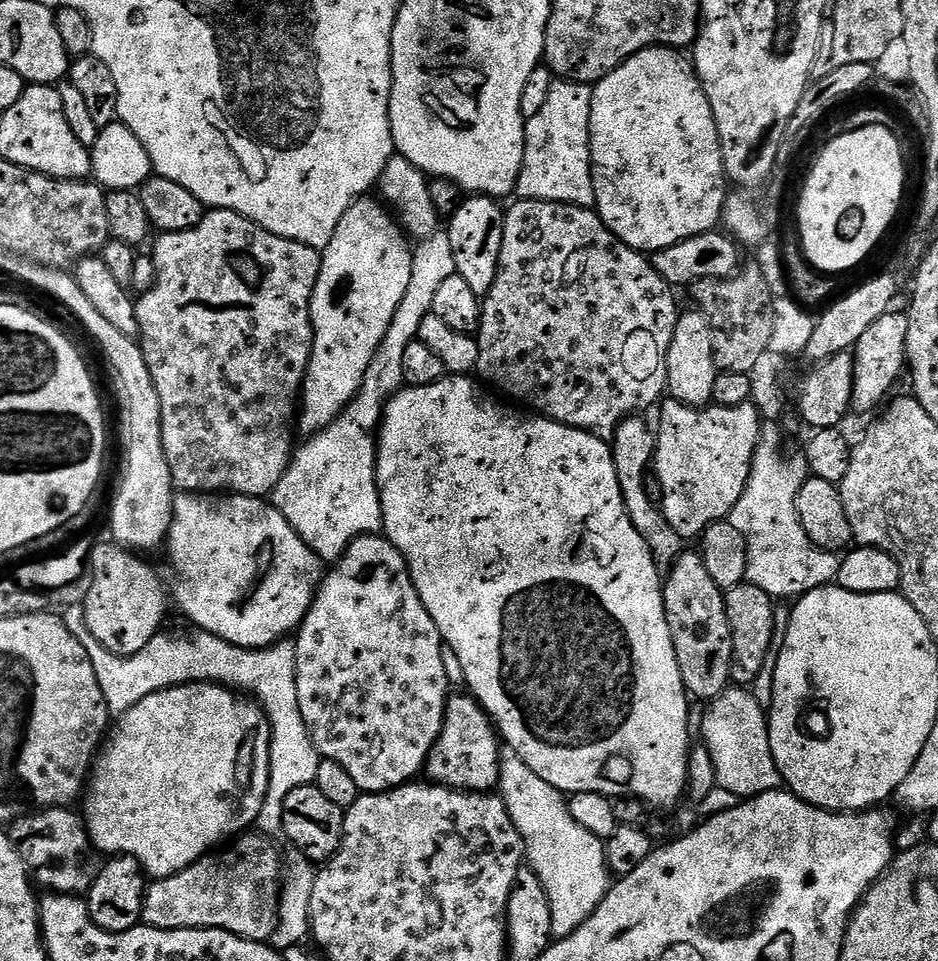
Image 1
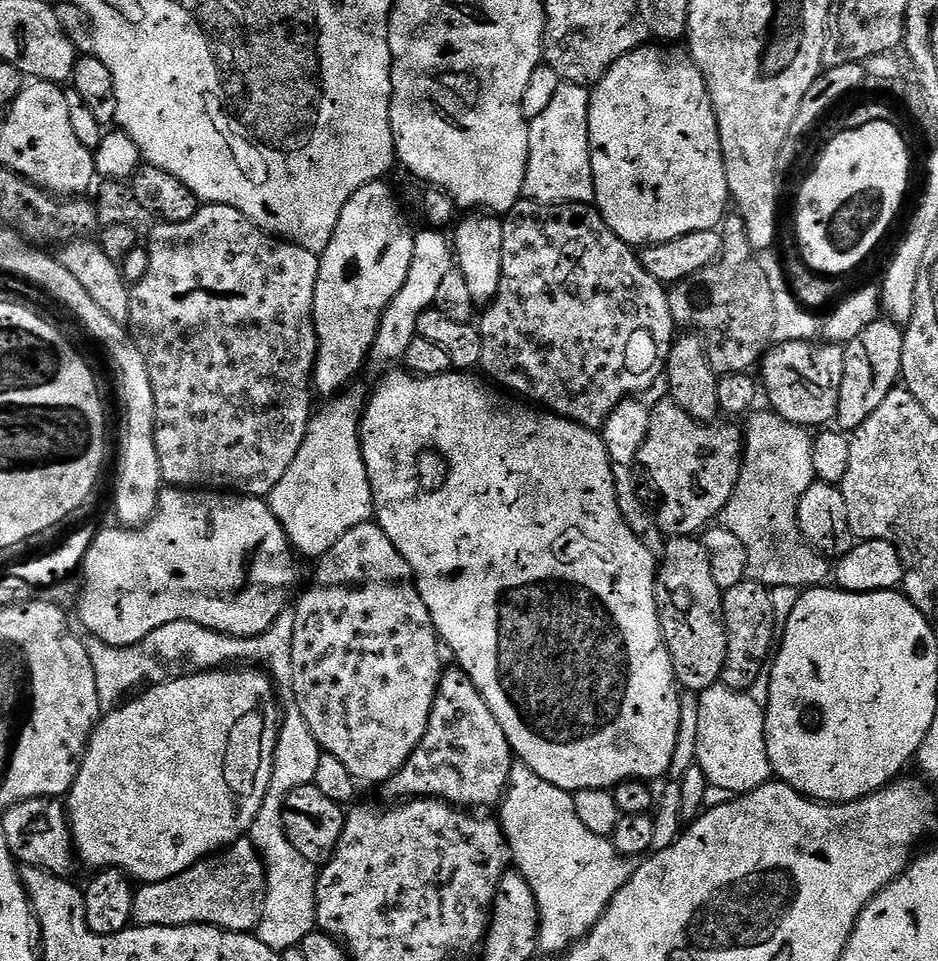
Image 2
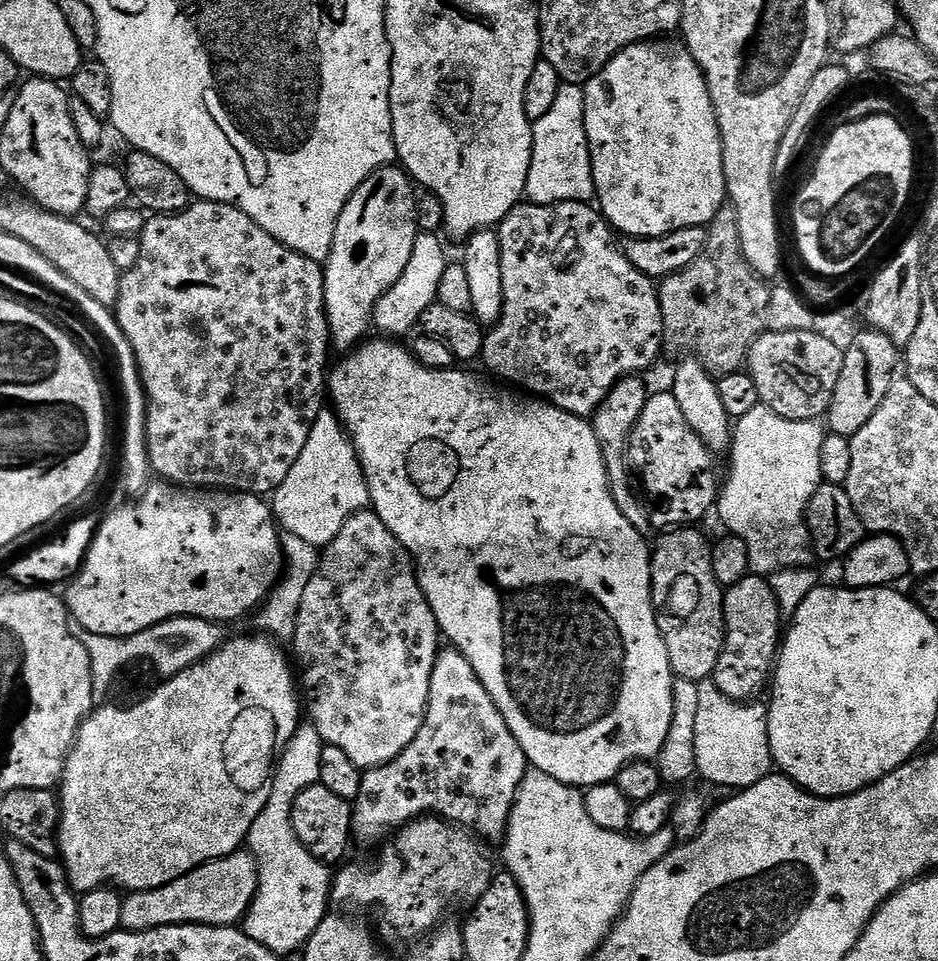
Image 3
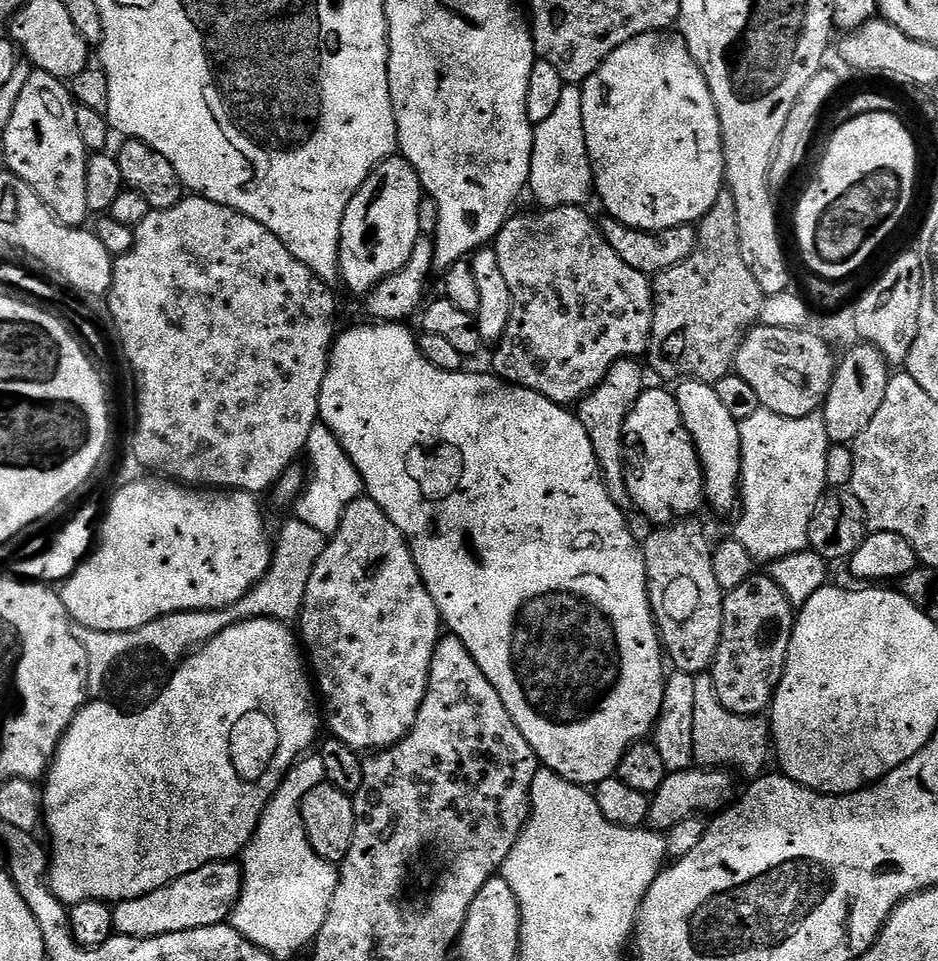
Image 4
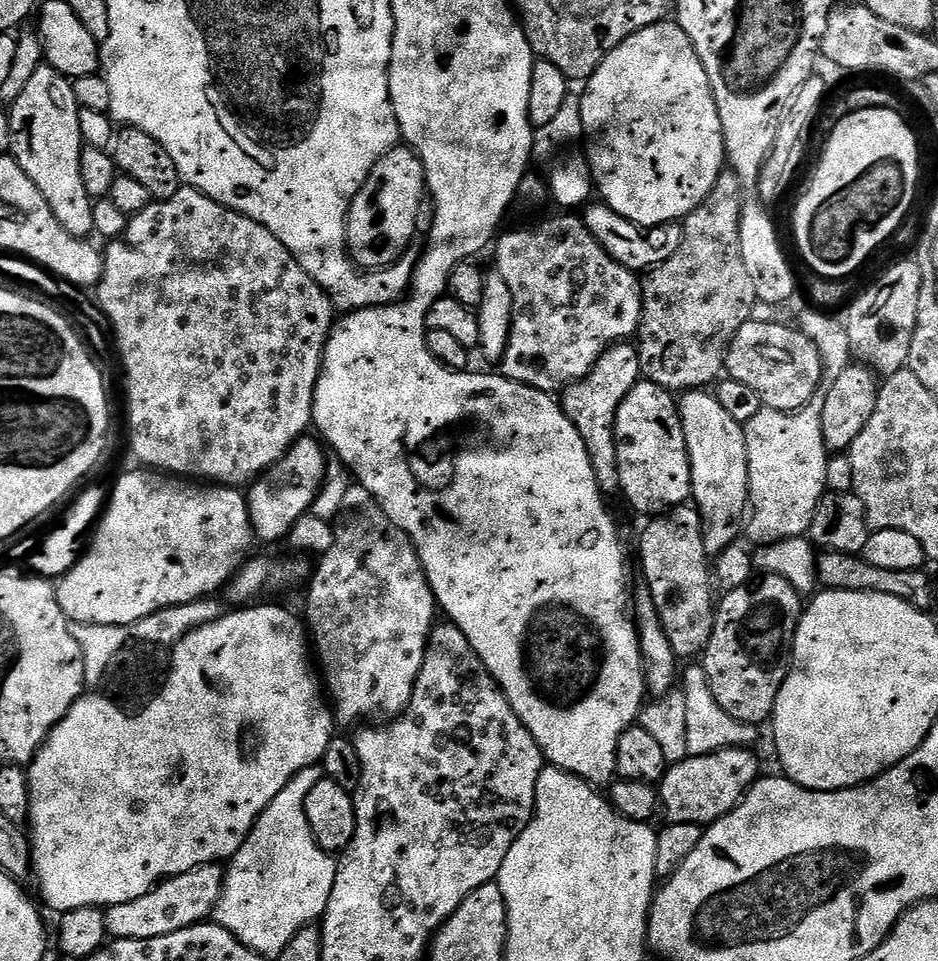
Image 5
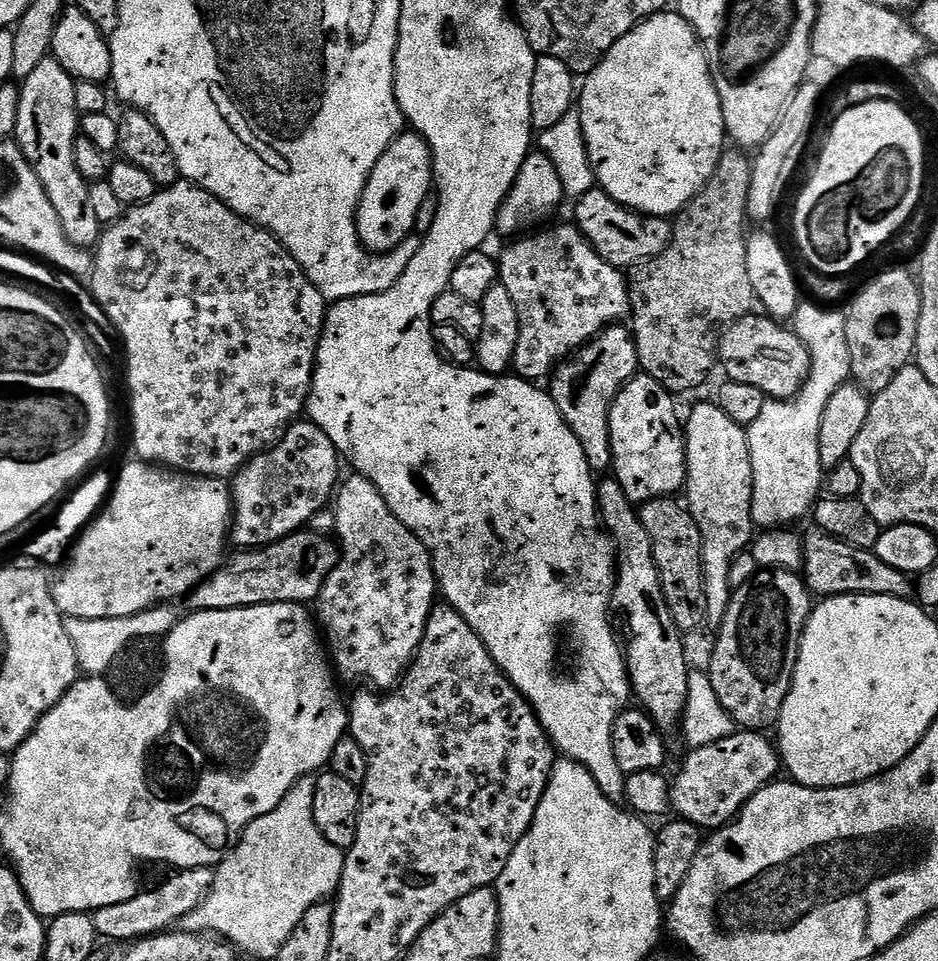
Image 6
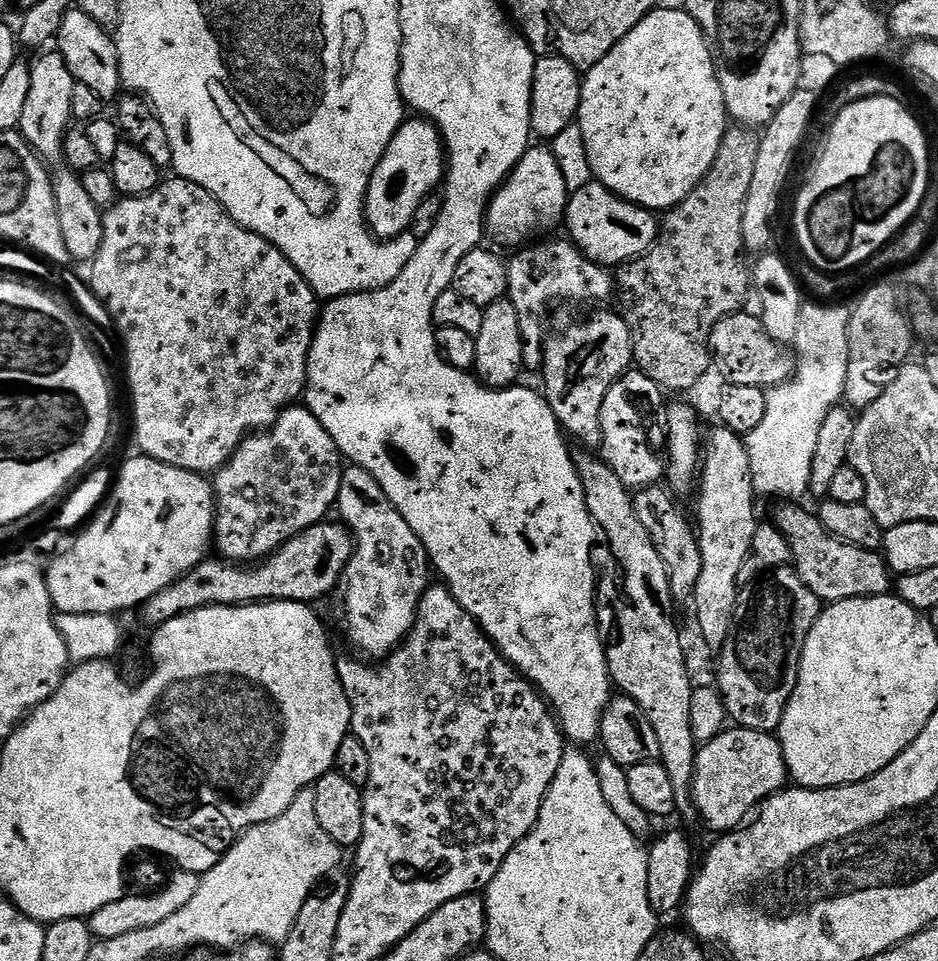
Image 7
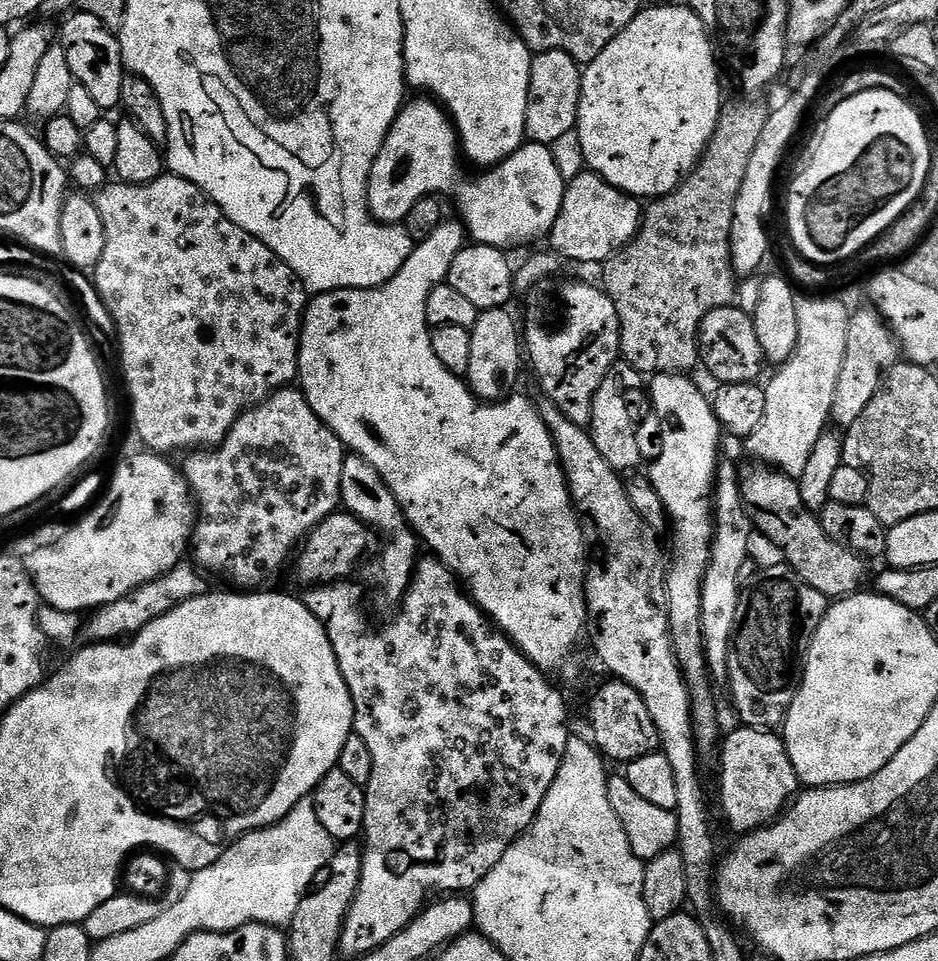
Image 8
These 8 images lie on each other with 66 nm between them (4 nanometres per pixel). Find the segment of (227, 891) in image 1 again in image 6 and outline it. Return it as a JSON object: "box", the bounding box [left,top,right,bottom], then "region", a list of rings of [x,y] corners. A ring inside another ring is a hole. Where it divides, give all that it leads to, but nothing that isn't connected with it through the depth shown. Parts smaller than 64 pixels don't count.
{"box":[91,868,212,942],"region":[[[185,868],[172,875],[176,876],[170,877],[165,884],[160,884],[149,892],[137,891],[136,896],[126,902],[114,902],[114,906],[102,906],[97,912],[91,913],[97,937],[135,942],[167,933],[173,926],[179,925],[186,914],[193,912],[212,891],[212,868]]]}

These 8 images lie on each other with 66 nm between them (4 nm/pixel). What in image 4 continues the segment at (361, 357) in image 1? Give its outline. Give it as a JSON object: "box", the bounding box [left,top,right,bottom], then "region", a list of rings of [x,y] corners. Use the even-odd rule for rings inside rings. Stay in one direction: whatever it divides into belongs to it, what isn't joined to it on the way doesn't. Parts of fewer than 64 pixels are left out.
{"box":[339,154,421,295],"region":[[[397,154],[384,160],[354,194],[340,231],[339,279],[354,295],[371,293],[387,276],[394,276],[412,260],[412,251],[421,243],[418,202],[420,179],[410,162]]]}

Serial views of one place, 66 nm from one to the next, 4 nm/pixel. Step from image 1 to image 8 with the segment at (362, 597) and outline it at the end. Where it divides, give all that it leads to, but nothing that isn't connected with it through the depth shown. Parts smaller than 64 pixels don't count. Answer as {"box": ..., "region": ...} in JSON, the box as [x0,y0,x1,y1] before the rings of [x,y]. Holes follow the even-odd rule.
{"box":[340,454,418,613],"region":[[[355,454],[345,455],[340,499],[343,511],[359,518],[362,523],[368,525],[369,529],[376,531],[377,528],[378,531],[384,532],[385,540],[380,548],[380,557],[377,558],[376,564],[368,568],[368,576],[373,580],[370,602],[382,612],[395,613],[412,584],[413,576],[416,575],[418,537],[405,520],[390,486],[382,482],[382,474],[378,474],[378,470],[366,458]]]}

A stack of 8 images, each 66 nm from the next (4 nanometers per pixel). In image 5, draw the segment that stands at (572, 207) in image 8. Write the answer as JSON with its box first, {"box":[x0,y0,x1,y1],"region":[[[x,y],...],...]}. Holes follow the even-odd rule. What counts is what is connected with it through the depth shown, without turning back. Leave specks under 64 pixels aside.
{"box":[582,202,684,274],"region":[[[603,202],[589,203],[583,209],[582,219],[590,234],[594,234],[594,238],[602,246],[602,250],[606,250],[606,254],[610,254],[614,262],[626,266],[637,274],[647,273],[656,265],[664,264],[670,258],[674,258],[674,254],[678,254],[678,246],[682,246],[684,226],[680,222],[662,224],[659,228],[651,229],[649,235],[640,225],[622,218],[622,214],[610,210],[610,206]],[[648,236],[652,236],[652,240]]]}

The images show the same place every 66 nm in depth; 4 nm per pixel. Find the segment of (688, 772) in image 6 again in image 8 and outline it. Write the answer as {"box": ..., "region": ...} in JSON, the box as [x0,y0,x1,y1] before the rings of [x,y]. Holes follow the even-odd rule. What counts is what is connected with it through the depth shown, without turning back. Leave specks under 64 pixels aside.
{"box":[718,726,802,834],"region":[[[736,726],[727,736],[728,733],[718,748],[720,808],[724,811],[725,822],[736,834],[747,834],[777,819],[793,803],[802,785],[783,739],[775,731],[763,732],[757,728]]]}

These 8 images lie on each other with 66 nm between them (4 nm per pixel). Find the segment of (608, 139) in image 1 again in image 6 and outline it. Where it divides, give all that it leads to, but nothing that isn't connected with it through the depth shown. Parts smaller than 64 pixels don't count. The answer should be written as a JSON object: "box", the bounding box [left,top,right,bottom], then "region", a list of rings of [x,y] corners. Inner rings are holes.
{"box":[578,10,726,217],"region":[[[665,10],[656,13],[649,20],[637,24],[631,32],[628,32],[622,38],[618,38],[618,42],[614,42],[614,46],[610,46],[608,53],[600,59],[596,69],[587,73],[585,80],[588,81],[585,84],[583,81],[578,92],[578,111],[582,122],[582,134],[586,138],[586,150],[590,158],[590,166],[596,175],[597,185],[603,188],[606,194],[610,194],[610,198],[614,198],[622,206],[631,208],[632,211],[639,212],[645,217],[675,217],[704,189],[706,182],[710,182],[721,156],[726,151],[722,102],[718,90],[714,86],[714,78],[708,65],[708,55],[704,53],[704,46],[696,37],[696,32],[690,26],[690,22],[686,22],[686,18],[676,10]]]}

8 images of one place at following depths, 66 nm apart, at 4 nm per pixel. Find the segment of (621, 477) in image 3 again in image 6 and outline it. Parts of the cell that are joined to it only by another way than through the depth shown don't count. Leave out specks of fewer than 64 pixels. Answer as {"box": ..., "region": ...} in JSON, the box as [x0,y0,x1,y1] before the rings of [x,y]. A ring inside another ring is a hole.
{"box":[550,326,639,474],"region":[[[613,326],[599,332],[589,344],[585,344],[579,352],[559,365],[550,377],[552,401],[558,406],[566,426],[570,426],[574,438],[578,438],[578,442],[582,446],[582,454],[586,454],[586,462],[591,466],[593,473],[604,474],[611,469],[610,410],[612,409],[612,403],[617,394],[626,386],[626,382],[633,380],[639,372],[638,350],[631,331],[624,326]]]}

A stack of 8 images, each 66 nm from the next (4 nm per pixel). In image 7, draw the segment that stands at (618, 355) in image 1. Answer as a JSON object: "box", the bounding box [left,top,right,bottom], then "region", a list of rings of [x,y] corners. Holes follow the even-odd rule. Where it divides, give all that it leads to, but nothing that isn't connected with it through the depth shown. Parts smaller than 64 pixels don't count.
{"box":[507,240,614,369],"region":[[[548,240],[545,244],[521,247],[513,260],[507,261],[508,295],[518,310],[518,330],[522,334],[523,367],[539,369],[544,363],[544,319],[548,316],[548,300],[608,300],[614,296],[614,276],[586,258],[571,240]]]}

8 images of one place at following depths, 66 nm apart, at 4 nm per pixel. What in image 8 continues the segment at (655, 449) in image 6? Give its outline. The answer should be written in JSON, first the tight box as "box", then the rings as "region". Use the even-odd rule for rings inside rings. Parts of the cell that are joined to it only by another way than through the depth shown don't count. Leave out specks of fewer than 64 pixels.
{"box":[590,362,646,474],"region":[[[618,362],[598,386],[598,394],[594,394],[594,406],[592,407],[592,422],[590,431],[594,438],[594,446],[610,462],[610,466],[621,474],[627,474],[631,468],[640,464],[640,440],[636,437],[636,424],[632,421],[632,412],[628,409],[628,395],[636,392],[646,384],[645,377],[638,370],[631,368],[629,364]]]}

